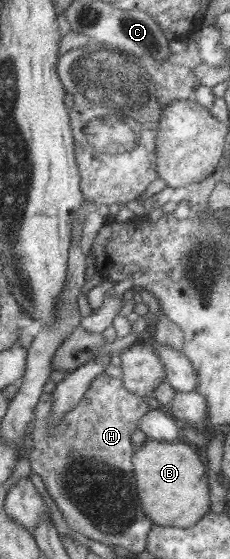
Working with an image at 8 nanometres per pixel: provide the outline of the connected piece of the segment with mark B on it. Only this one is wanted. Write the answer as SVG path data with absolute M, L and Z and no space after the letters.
M149 439L136 451L134 463L145 511L156 525L187 529L207 516L211 500L205 464L199 460L189 442L184 439L177 442Z

